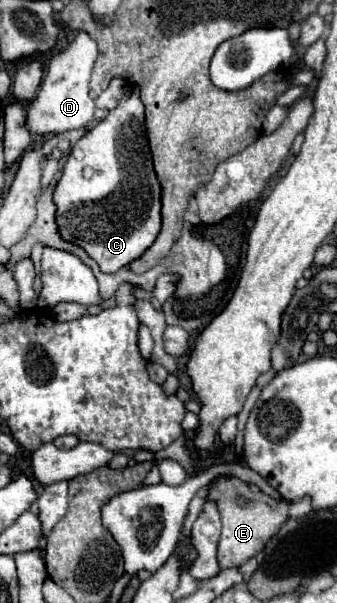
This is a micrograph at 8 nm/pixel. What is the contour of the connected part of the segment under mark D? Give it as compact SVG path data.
M78 33L76 39L60 53L56 53L50 59L50 65L46 69L46 75L42 79L42 85L38 89L38 95L28 103L28 113L24 127L32 135L58 135L72 129L84 129L94 121L94 101L88 95L88 81L92 65L98 57L96 41L90 39L86 33Z

